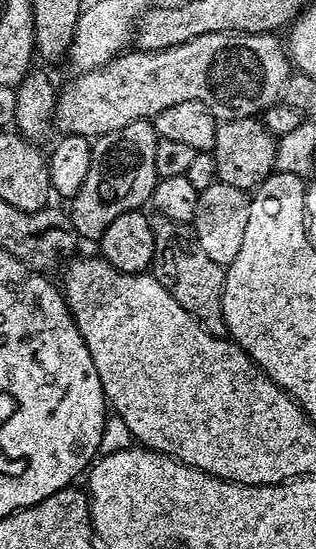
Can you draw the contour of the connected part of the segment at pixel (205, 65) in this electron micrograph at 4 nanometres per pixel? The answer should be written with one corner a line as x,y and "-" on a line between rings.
212,33
211,35
199,35
195,39
191,39
182,45
176,45
170,49
160,49
157,53
147,53
144,51
125,51
120,56
114,57
103,66
97,69
78,72
73,82
66,89
62,88
57,94
57,111
55,114
56,128
61,128
62,134
70,133
71,135
79,135
80,137
88,137
96,139
107,135
111,131
119,131
119,127
127,127
127,123
132,121
143,121
152,119
159,115
159,111
163,111
167,107
175,107
175,103
183,103
184,101
198,101
203,103
203,107
207,107
213,112
218,122
243,120
245,118
256,118
258,115
264,114
270,105
274,104
284,94
285,84
291,72
291,62
286,46
283,44
280,36
271,33

